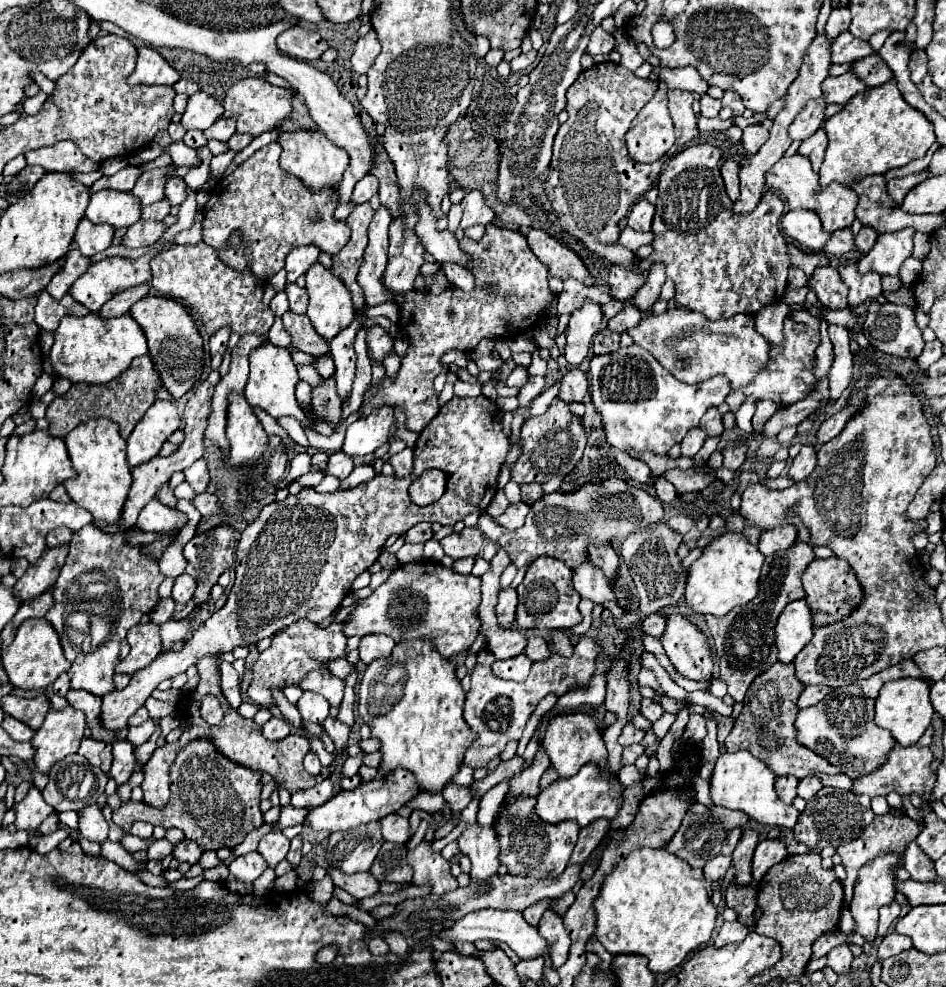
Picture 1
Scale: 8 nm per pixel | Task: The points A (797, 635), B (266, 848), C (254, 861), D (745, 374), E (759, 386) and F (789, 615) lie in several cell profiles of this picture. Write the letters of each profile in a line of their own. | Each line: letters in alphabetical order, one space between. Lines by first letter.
A F
B
C
D
E

